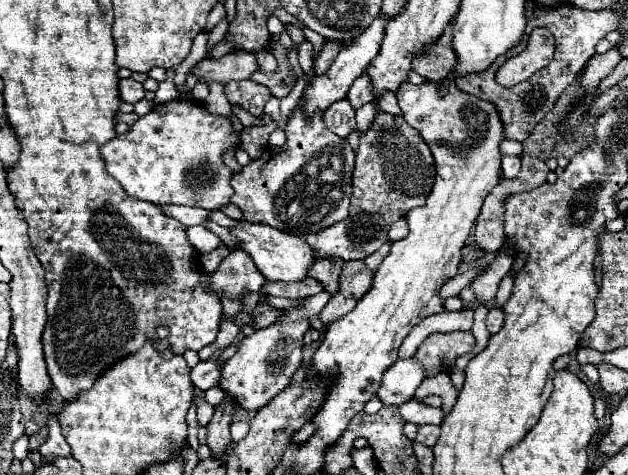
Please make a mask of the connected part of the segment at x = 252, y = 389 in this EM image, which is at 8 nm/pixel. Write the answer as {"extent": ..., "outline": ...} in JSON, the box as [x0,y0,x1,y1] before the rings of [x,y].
{"extent":[218,292,330,412],"outline":[[[328,292],[310,296],[304,300],[304,308],[286,310],[286,314],[276,324],[256,330],[248,338],[242,338],[240,350],[220,370],[218,386],[224,390],[224,394],[230,396],[242,410],[258,412],[278,392],[282,392],[302,364],[302,346],[304,346],[302,336],[310,328],[308,318],[318,316],[320,310],[328,304],[328,300],[330,300]]]}

